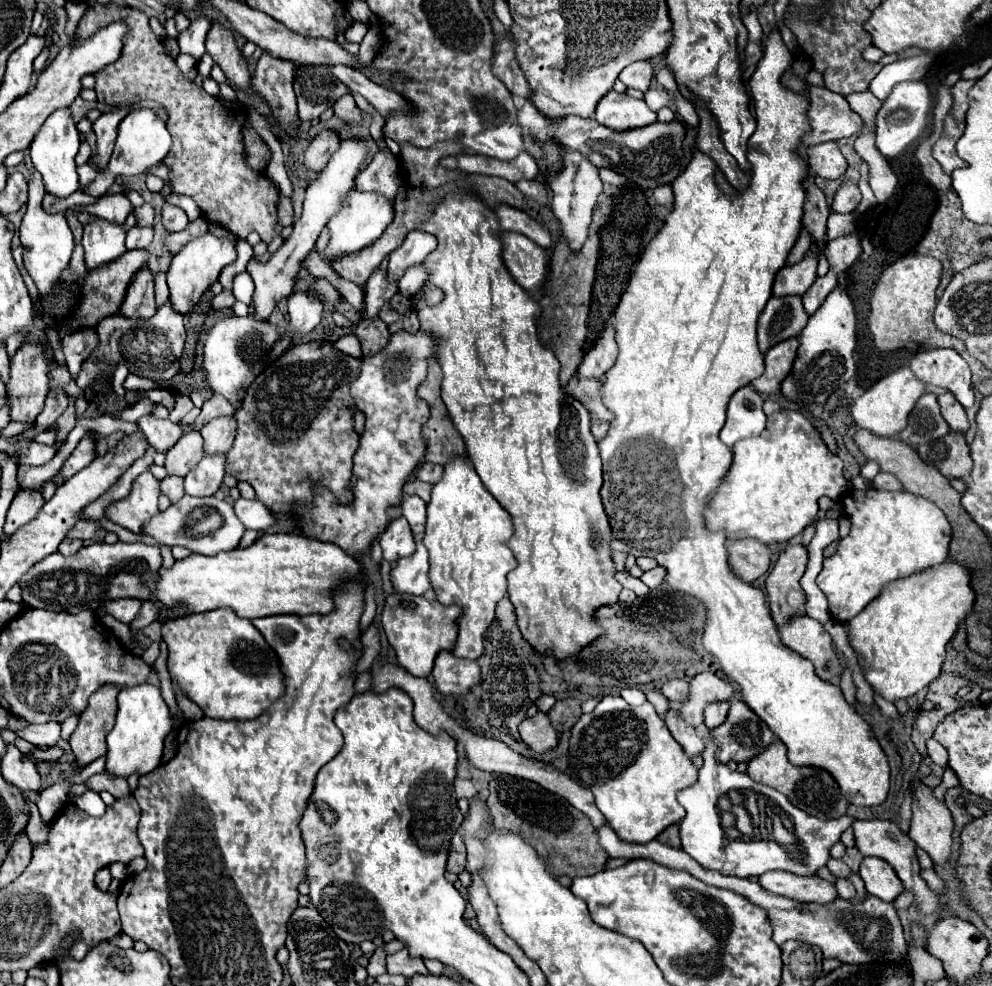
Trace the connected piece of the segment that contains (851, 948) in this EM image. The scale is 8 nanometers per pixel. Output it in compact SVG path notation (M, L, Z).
M870 896L862 904L836 898L830 904L806 904L800 902L792 910L770 908L768 920L772 924L772 938L778 946L786 940L800 940L810 946L818 946L824 958L838 958L844 964L866 964L866 962L900 962L908 948L904 940L902 924L890 902Z

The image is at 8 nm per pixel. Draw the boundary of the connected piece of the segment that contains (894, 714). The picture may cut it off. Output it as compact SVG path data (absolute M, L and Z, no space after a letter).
M874 694L874 700L884 716L892 719L898 718L899 714L893 703L884 700L879 694Z

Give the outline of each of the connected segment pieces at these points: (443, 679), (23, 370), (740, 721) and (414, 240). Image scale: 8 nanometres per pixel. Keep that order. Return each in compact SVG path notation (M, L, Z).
M444 650L436 656L432 678L442 694L464 696L480 684L480 666L476 660L464 660Z
M24 344L10 358L10 380L6 384L6 392L8 392L8 406L10 406L12 422L34 424L36 416L44 410L44 402L50 392L46 354L38 344Z
M732 696L728 700L728 704L730 704L730 710L728 710L726 722L722 726L710 730L712 736L716 736L716 742L720 744L720 748L718 748L718 762L724 762L724 764L730 762L730 760L734 760L734 762L748 762L754 756L758 756L760 752L764 752L774 742L774 732L752 710L748 710L742 700Z
M408 232L402 246L388 256L388 280L398 284L410 266L422 264L424 258L436 248L436 238L426 232Z

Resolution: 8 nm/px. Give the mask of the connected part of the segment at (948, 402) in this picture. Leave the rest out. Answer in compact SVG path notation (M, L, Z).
M946 392L940 396L940 410L944 420L950 424L950 430L954 432L966 432L968 430L968 418L962 408L962 404L952 396L952 392Z

